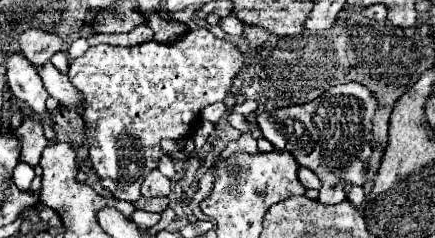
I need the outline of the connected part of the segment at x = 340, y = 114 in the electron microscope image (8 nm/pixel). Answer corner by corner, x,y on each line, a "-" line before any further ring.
338,84
326,90
322,96
308,104
276,108
274,112
258,114
258,126
262,136
276,148
294,156
300,166
310,168
320,180
320,202
338,204
346,200
344,184
364,184
366,162
372,152
372,114
376,112
376,100
372,94
356,84

